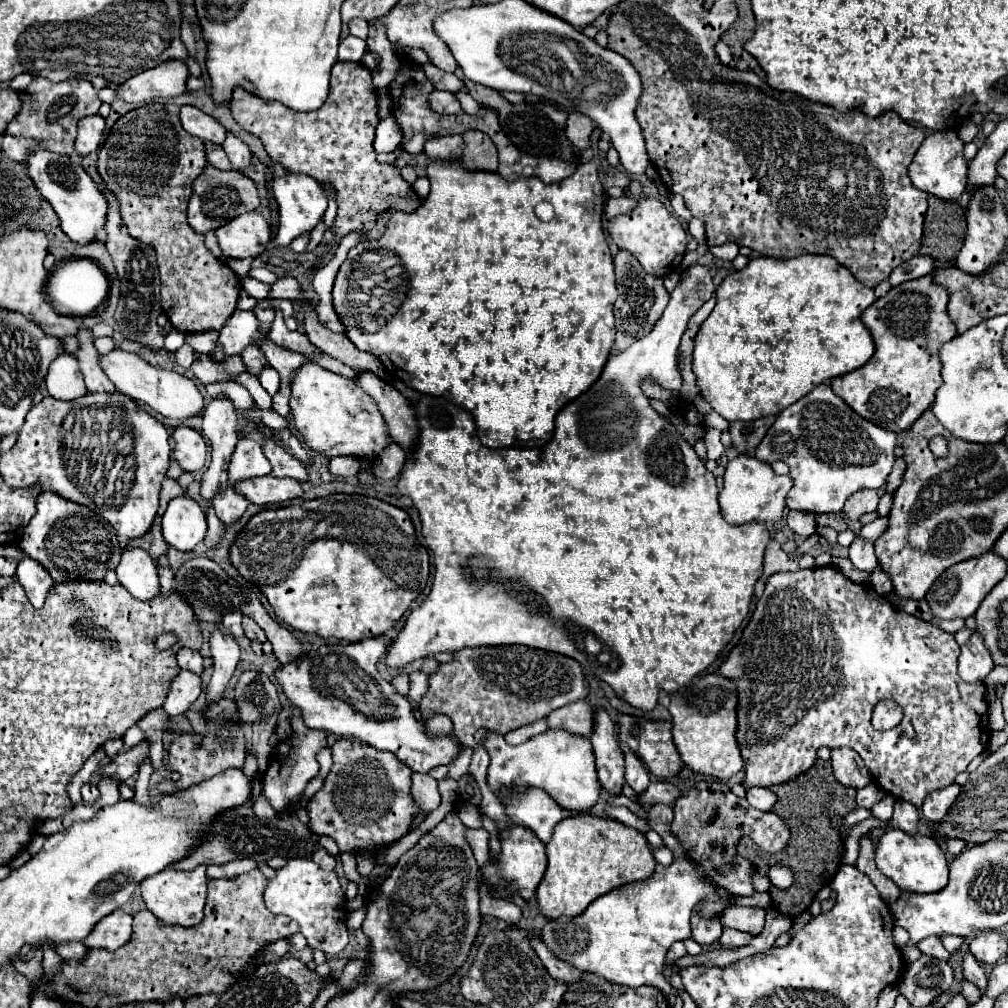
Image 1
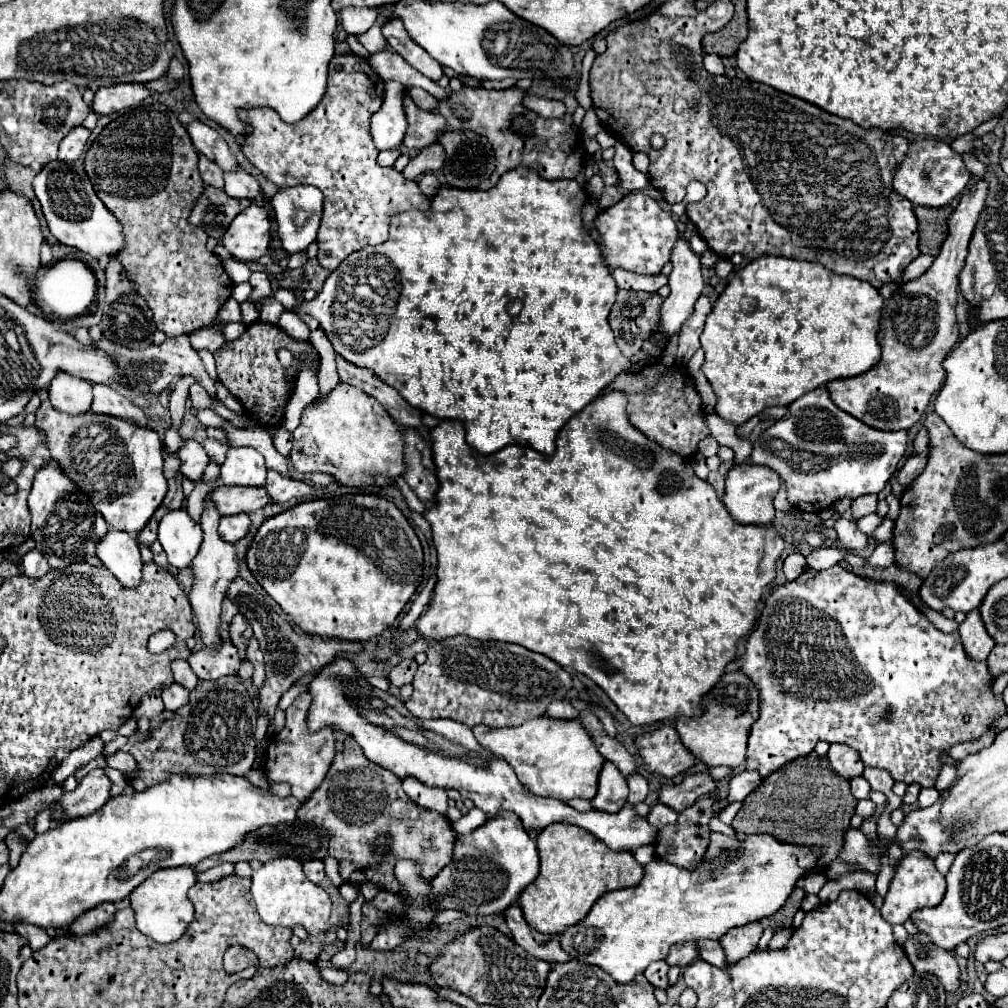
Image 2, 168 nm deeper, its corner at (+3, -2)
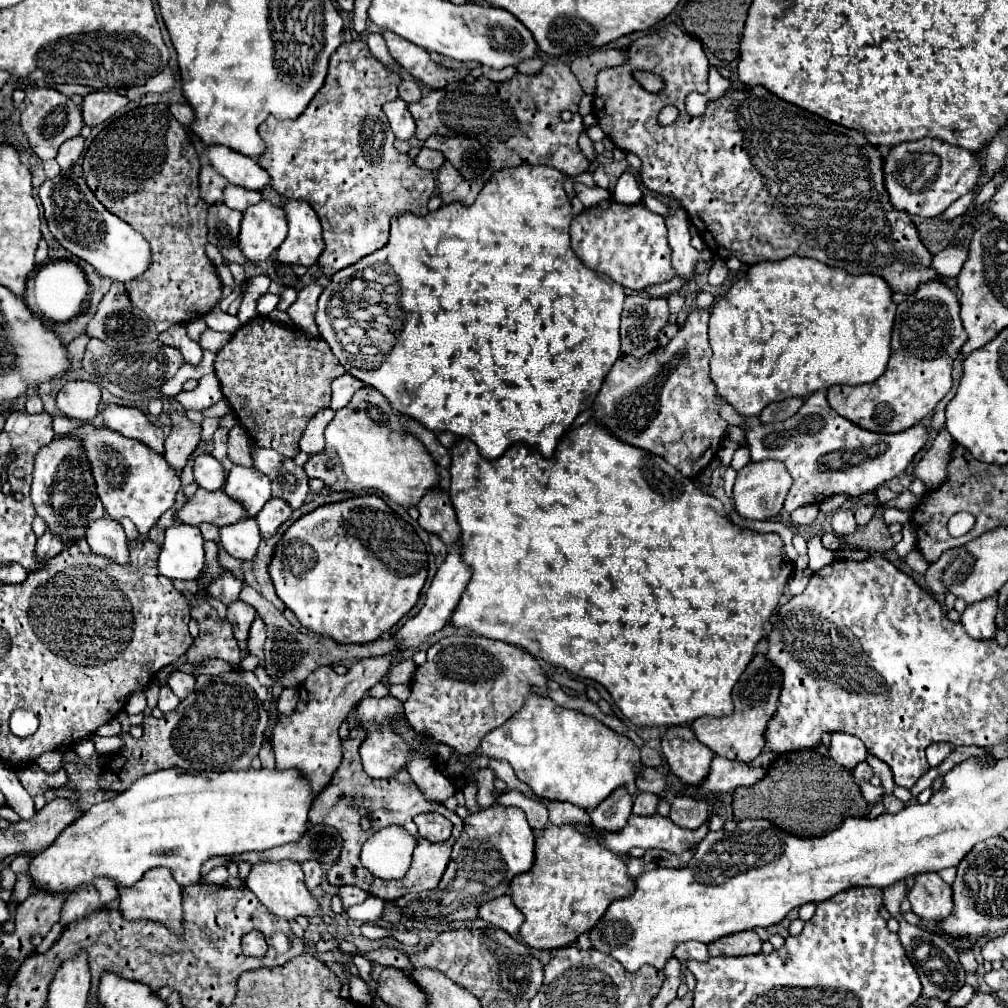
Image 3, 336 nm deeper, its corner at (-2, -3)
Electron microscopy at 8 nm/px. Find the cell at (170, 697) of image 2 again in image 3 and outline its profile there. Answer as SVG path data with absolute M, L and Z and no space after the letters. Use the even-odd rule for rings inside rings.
M162 686L160 688L160 698L158 698L158 708L162 712L172 712L178 704L180 704L180 700L176 700L176 696L172 694L172 690L168 686Z

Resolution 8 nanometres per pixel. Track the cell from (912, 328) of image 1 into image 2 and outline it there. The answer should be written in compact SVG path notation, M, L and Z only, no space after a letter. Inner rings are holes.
M977 179L963 193L959 205L951 213L949 237L945 239L931 269L913 281L901 283L899 289L885 301L877 333L883 349L881 361L863 375L827 383L833 403L873 429L911 429L923 417L931 397L945 383L943 359L959 341L959 325L955 317L959 271L963 269L977 217L985 207L985 197L987 183Z

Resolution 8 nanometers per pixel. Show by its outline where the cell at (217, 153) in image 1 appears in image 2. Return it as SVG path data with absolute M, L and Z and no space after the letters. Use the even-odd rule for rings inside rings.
M199 155L199 171L201 171L201 177L207 185L223 187L223 171L215 161L207 159L205 155Z

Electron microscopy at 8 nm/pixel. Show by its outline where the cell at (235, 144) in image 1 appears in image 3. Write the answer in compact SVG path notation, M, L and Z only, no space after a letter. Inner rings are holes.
M228 184L224 188L224 204L228 208L234 208L234 210L242 212L242 210L246 210L248 206L252 206L260 200L262 200L262 194L258 194L258 192L248 192L246 188L236 188L232 184Z

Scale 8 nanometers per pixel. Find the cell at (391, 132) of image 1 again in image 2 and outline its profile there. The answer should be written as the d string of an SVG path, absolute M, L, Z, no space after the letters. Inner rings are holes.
M385 81L381 109L371 117L371 137L379 151L397 149L405 137L407 119L403 111L405 87L397 81Z

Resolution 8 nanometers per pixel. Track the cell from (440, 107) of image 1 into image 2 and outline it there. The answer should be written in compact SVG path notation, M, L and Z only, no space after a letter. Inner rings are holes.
M411 87L411 89L407 89L409 91L409 95L413 97L413 101L415 101L415 105L419 105L423 111L435 111L435 107L437 107L437 99L433 97L433 95L429 95L427 91L423 91L423 89L419 89L419 87Z

